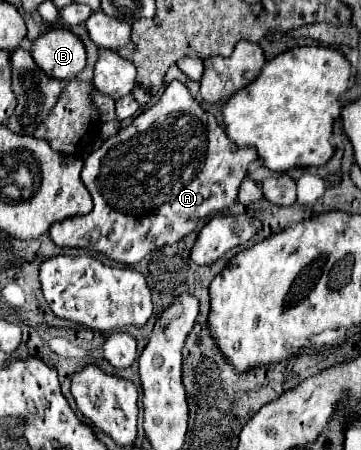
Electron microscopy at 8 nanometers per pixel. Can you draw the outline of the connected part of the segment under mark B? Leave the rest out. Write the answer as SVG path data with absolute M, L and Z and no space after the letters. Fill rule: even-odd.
M53 27L35 39L31 55L51 77L73 81L85 69L85 45L67 27Z

